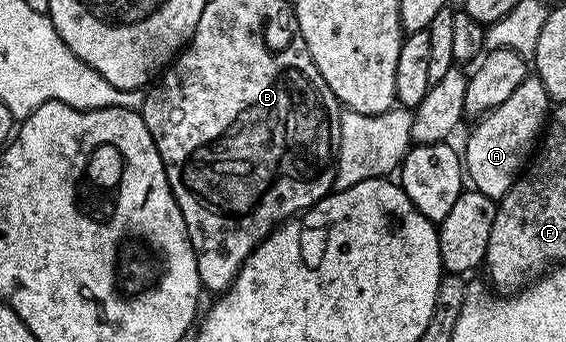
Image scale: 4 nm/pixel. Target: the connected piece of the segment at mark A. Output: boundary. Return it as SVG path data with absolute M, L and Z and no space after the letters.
M529 74L522 85L502 101L502 105L483 116L477 122L480 124L469 133L468 144L462 147L462 162L471 186L486 193L486 197L497 201L503 199L506 192L515 188L530 156L537 150L538 140L549 118L550 100L546 89L539 75Z

